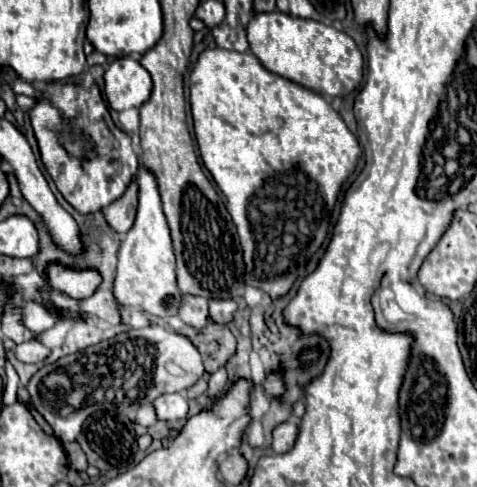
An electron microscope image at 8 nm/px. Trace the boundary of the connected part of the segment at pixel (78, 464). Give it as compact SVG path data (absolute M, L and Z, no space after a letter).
M66 442L64 450L66 450L66 456L68 456L70 468L74 468L74 470L86 470L88 462L86 462L86 456L84 456L84 452L82 452L82 448L80 448L78 442Z

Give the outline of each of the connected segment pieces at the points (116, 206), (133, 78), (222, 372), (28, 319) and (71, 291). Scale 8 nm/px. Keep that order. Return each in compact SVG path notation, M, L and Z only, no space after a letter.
M136 180L128 186L122 198L112 202L102 210L108 226L116 230L118 234L124 234L132 228L134 218L136 218L136 208L138 208L138 190L136 190Z
M130 56L116 58L104 72L104 94L106 95L106 101L109 108L116 110L116 112L122 112L126 108L142 106L150 98L150 92L152 92L152 78L150 78L148 70L142 68L142 64L136 62L134 58L130 58Z
M226 368L216 370L216 374L210 374L210 382L208 382L208 394L210 394L210 396L220 394L220 392L226 388L226 382L228 382L228 378L226 378Z
M26 298L24 306L22 306L22 324L36 334L36 338L40 338L44 332L48 332L50 328L54 328L60 322L60 318L56 314L52 314L48 308L44 308L42 304Z
M50 264L46 268L46 274L48 274L48 288L64 292L74 300L90 296L102 280L96 270L80 270L78 272L78 270L64 268L60 264Z

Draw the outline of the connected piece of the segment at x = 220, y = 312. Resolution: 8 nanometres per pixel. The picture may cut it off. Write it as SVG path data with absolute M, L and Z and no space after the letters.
M210 300L210 318L218 324L226 324L232 320L236 308L234 300Z

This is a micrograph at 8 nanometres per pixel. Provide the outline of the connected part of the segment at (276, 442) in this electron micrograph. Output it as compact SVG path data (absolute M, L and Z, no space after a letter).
M284 422L280 426L274 428L274 440L272 440L272 450L274 452L288 452L292 450L294 442L296 442L296 434L298 434L298 426L292 422Z

